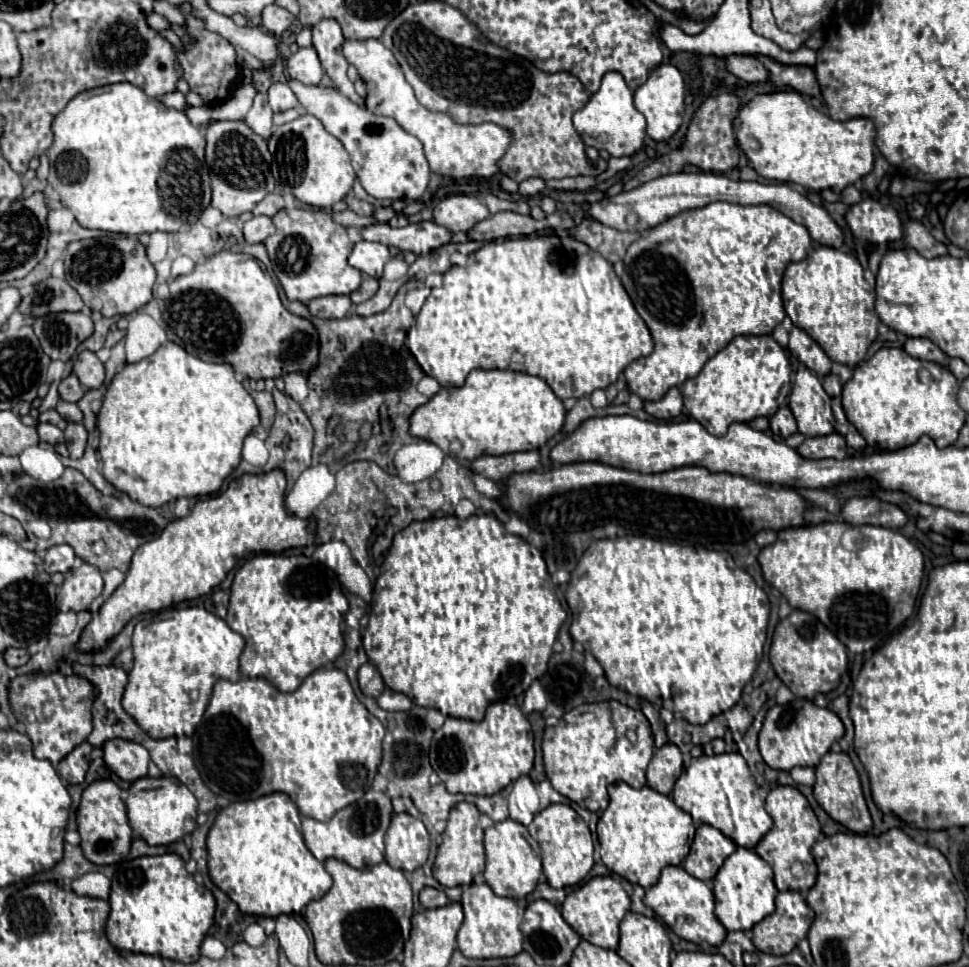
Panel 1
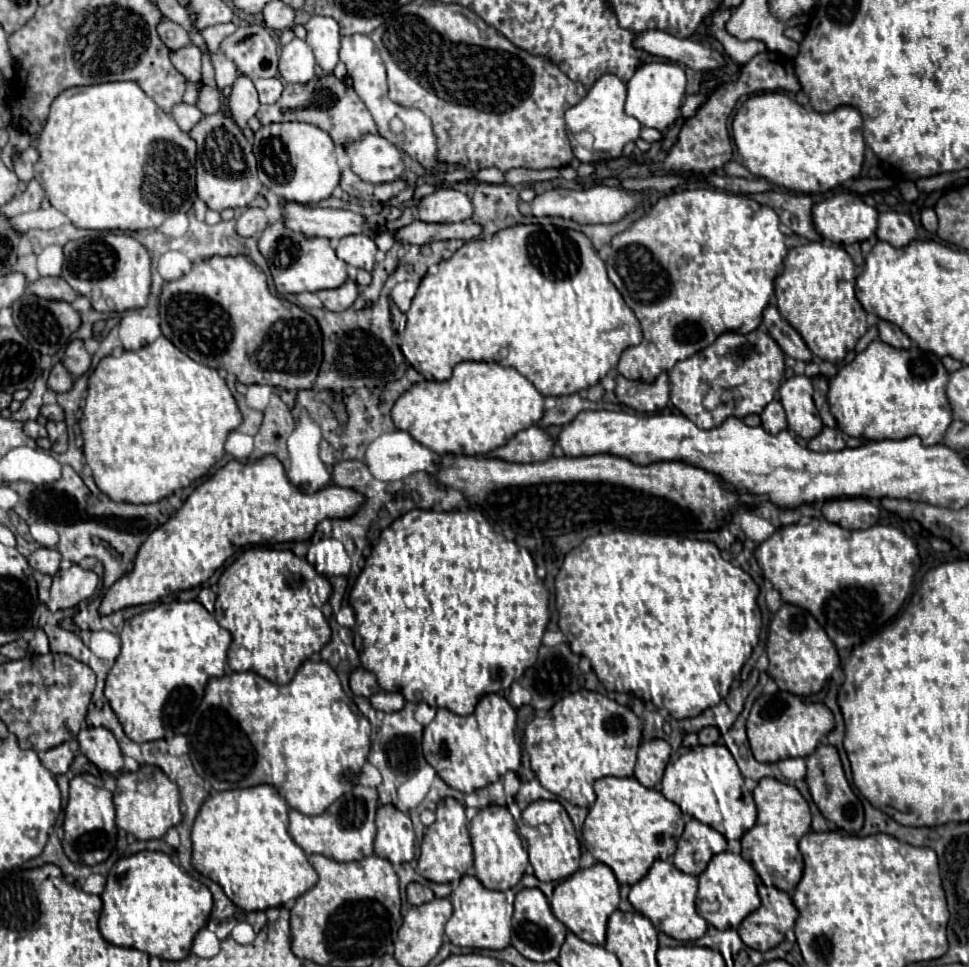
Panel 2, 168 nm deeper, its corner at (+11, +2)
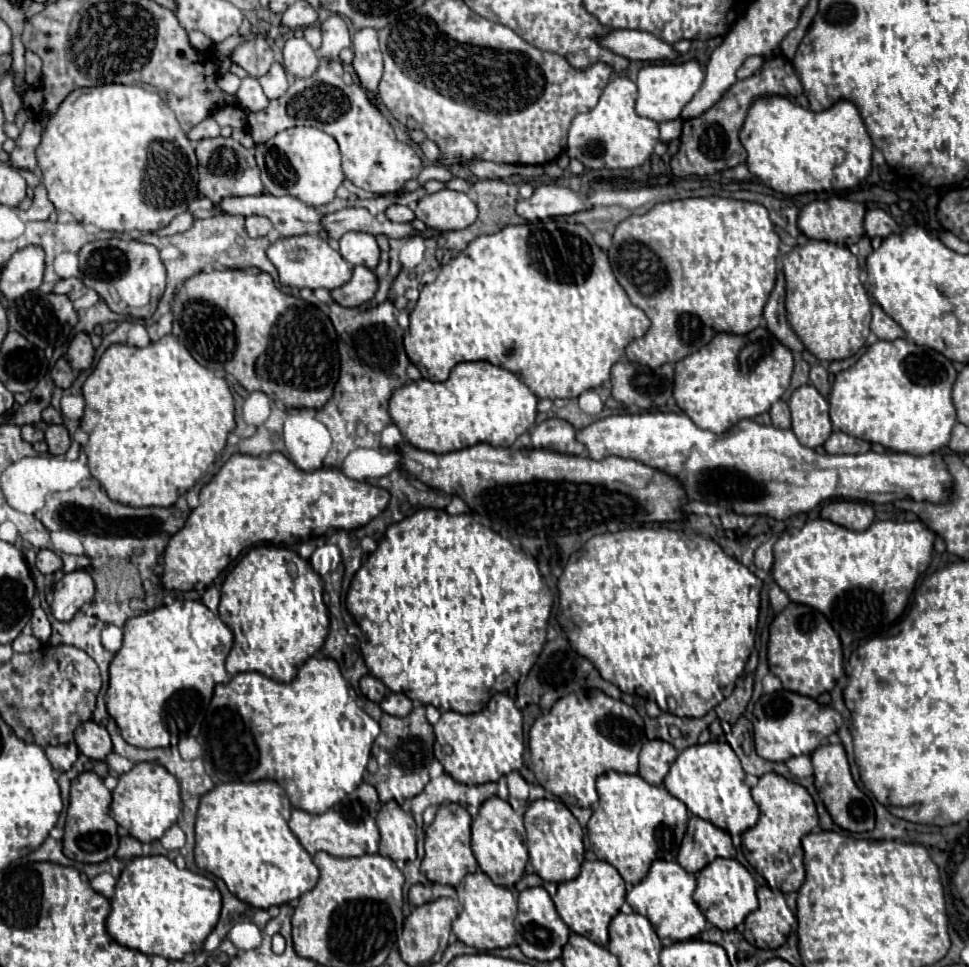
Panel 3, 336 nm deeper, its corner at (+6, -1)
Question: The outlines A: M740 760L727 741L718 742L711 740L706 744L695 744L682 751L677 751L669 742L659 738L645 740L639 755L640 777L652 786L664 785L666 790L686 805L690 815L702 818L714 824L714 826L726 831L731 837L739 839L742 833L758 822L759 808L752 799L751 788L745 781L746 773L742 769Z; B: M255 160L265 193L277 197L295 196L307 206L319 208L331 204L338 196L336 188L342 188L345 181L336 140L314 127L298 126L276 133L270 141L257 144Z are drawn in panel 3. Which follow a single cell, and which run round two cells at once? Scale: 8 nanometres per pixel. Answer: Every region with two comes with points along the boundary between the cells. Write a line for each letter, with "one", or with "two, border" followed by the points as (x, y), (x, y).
A: two, border (679, 751), (669, 765), (669, 770), (662, 780), (663, 784)
B: one

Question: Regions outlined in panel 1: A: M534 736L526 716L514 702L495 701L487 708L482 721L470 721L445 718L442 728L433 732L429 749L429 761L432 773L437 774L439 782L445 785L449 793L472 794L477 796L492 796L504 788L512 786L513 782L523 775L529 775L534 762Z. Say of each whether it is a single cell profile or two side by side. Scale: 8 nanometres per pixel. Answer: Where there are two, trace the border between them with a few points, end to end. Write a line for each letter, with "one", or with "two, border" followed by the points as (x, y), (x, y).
A: one

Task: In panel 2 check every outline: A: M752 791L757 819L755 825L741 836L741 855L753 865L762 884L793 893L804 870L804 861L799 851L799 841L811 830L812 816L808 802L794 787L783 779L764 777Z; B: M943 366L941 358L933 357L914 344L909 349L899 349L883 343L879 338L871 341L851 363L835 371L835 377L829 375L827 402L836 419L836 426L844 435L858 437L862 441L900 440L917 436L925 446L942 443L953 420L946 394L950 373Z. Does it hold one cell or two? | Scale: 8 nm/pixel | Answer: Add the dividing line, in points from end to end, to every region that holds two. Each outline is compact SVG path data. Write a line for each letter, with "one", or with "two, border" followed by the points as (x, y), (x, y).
A: one
B: one

